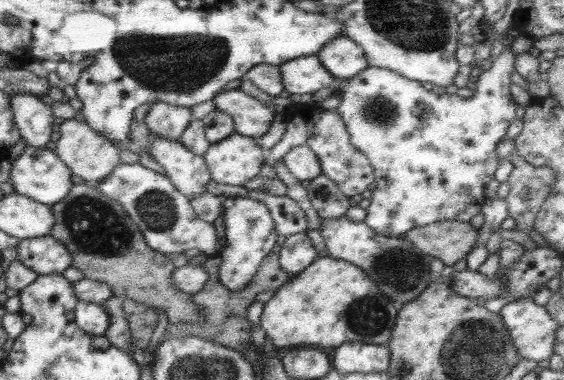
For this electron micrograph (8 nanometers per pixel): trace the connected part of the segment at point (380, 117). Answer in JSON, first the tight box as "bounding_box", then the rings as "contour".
{"bounding_box":[278,31,518,237],"contour":[[[508,31],[504,34],[505,48],[493,60],[491,67],[480,74],[475,84],[477,93],[472,98],[434,94],[425,90],[417,80],[408,80],[397,72],[377,66],[368,66],[350,79],[338,78],[322,66],[317,55],[301,56],[278,65],[284,89],[291,96],[313,94],[316,90],[330,88],[334,96],[341,97],[338,112],[351,143],[367,156],[374,169],[376,188],[372,191],[363,220],[372,231],[381,236],[401,237],[412,228],[441,220],[470,222],[476,214],[480,214],[487,199],[484,196],[486,185],[494,180],[500,162],[496,145],[506,136],[511,122],[516,118],[518,105],[510,93],[510,73],[515,70],[515,56],[510,47],[515,38]]]}

